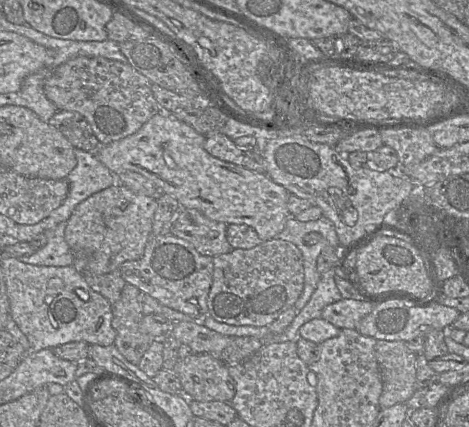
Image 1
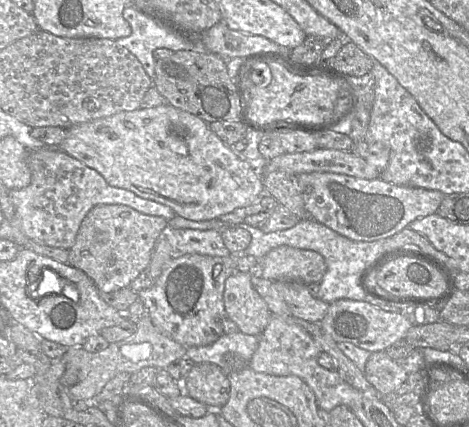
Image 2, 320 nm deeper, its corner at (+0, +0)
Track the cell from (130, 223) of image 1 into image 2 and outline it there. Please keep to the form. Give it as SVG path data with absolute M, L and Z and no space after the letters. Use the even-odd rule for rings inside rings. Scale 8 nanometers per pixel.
M96 205L81 222L75 243L69 249L68 264L85 273L100 292L128 288L130 283L148 267L155 243L167 226L169 222L163 217L143 214L126 205Z

